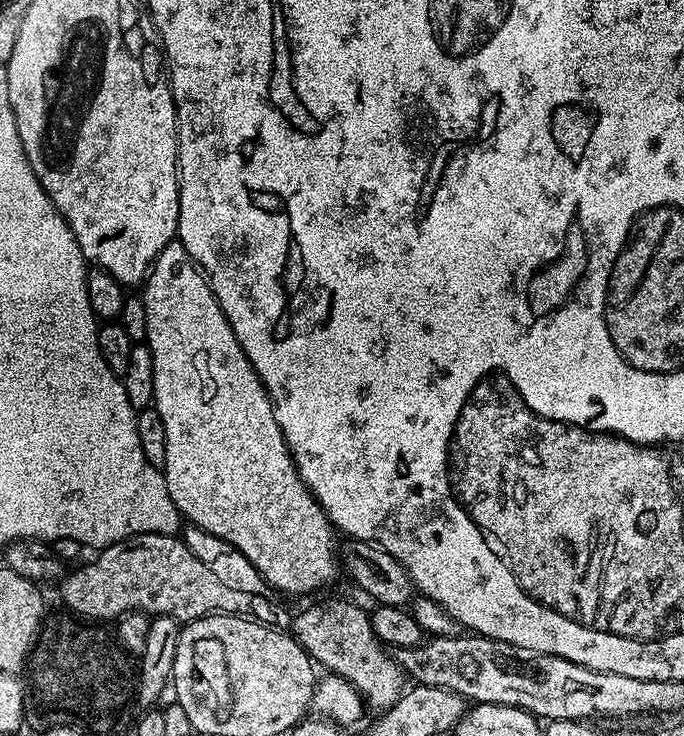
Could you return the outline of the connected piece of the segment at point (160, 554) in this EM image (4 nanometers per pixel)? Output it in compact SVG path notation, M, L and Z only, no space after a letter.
M157 532L132 536L129 540L120 540L107 548L97 551L89 564L81 563L67 573L59 581L60 596L64 599L63 607L77 616L86 616L93 622L115 621L128 612L147 612L149 617L173 616L178 622L201 620L204 616L242 616L245 620L257 620L259 624L267 624L277 630L289 627L290 613L280 604L275 604L268 596L245 594L242 590L234 590L214 570L210 570L203 562L198 562L194 554L184 545L183 539L176 536L163 536Z

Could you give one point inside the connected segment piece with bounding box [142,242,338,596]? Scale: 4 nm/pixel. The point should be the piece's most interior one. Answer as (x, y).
(228, 467)

